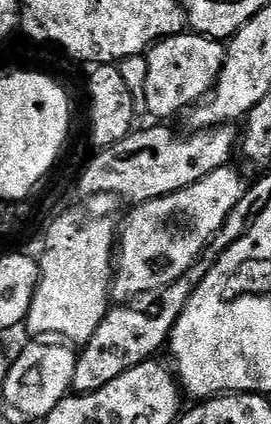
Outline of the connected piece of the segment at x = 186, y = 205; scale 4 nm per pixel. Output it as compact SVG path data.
M228 166L205 174L201 182L185 186L185 190L132 207L127 225L124 228L122 225L117 236L112 297L119 302L131 302L134 296L158 293L181 279L192 266L200 263L202 256L199 255L210 249L215 233L221 230L225 218L229 218L229 210L241 202L248 187L248 181L243 181L235 166Z

